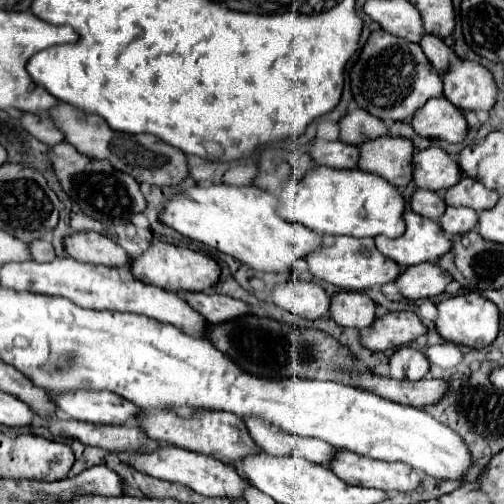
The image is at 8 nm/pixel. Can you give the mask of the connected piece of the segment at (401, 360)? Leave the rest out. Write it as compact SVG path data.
M400 347L390 357L390 377L418 381L424 379L430 371L430 363L422 351L416 347Z

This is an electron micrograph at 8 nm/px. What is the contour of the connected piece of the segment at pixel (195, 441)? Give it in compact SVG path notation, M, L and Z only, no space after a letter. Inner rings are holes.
M160 409L160 411L142 413L140 427L156 441L166 441L168 445L174 445L180 449L210 455L210 457L216 457L224 463L234 463L234 461L240 461L242 457L248 457L248 455L262 451L252 441L244 421L240 421L238 417L232 417L228 413L196 413L194 419L184 421L182 417L176 417L172 411Z

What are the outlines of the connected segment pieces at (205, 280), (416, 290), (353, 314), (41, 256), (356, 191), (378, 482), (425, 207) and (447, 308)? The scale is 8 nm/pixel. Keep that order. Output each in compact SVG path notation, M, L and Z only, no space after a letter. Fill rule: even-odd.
M154 241L146 253L136 257L132 261L130 271L138 281L144 281L148 285L156 285L156 287L162 287L168 291L176 291L176 293L180 293L180 291L184 291L184 293L204 291L208 287L214 287L218 283L218 277L220 277L220 265L214 259L210 259L198 251L168 245L162 241Z
M434 263L410 265L400 273L400 281L396 281L400 293L406 299L430 299L444 293L446 285L452 281L450 273L440 269Z
M340 291L332 297L330 315L342 327L364 331L372 327L376 319L376 303L362 291Z
M34 241L30 243L30 251L32 251L34 261L54 261L56 259L56 251L50 241Z
M314 167L300 183L286 183L280 197L280 215L284 219L300 223L320 235L400 237L406 231L404 209L406 201L394 185L360 169Z
M348 451L336 453L340 453L340 457L336 457L336 461L330 461L330 467L336 475L352 485L382 489L386 493L410 493L422 485L420 473L404 463L376 461Z
M416 189L410 207L418 215L434 219L434 221L438 221L446 211L444 197L440 193L436 193L436 191L428 191L428 189Z
M480 293L456 295L456 297L450 297L442 303L438 303L436 329L446 341L466 345L466 347L474 347L474 349L482 349L482 347L488 347L498 337L500 311L490 299L482 297Z

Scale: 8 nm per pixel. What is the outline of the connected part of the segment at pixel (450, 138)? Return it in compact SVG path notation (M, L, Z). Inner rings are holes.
M446 97L430 99L412 119L412 127L426 139L460 143L468 133L464 111L454 107Z

